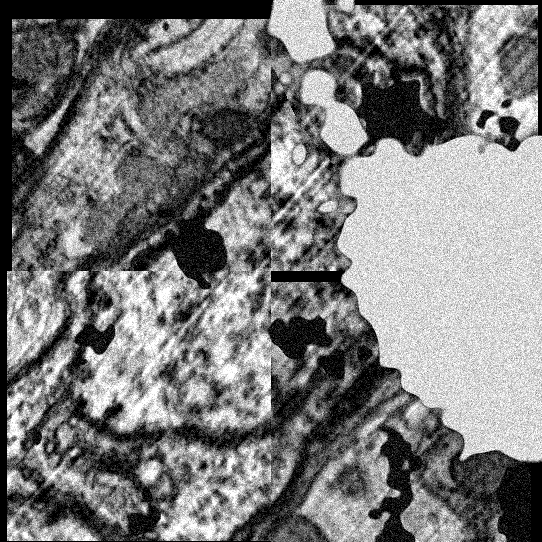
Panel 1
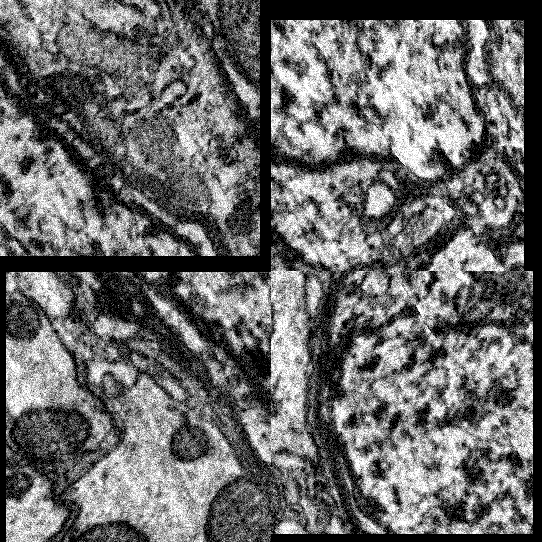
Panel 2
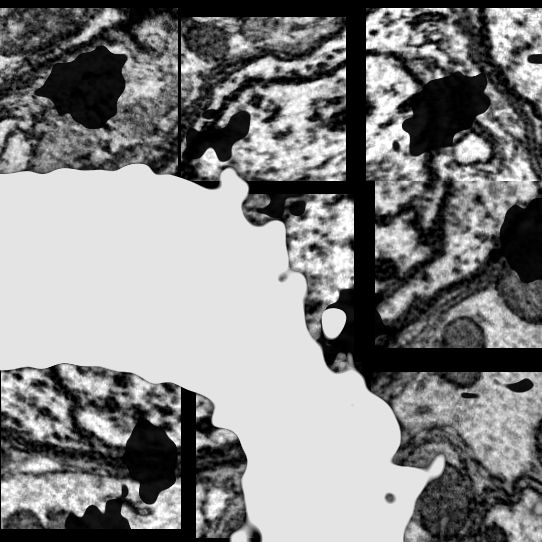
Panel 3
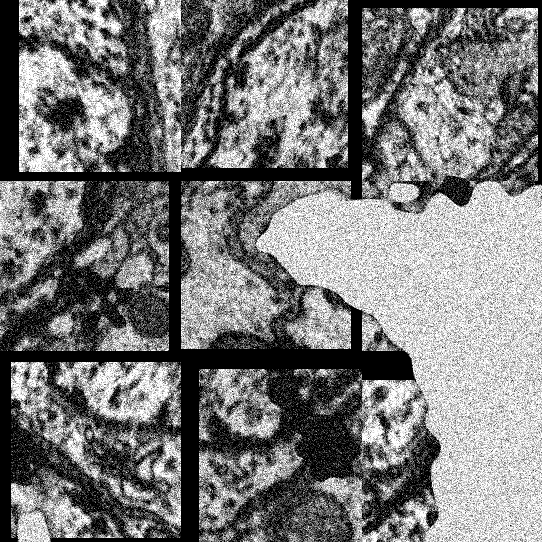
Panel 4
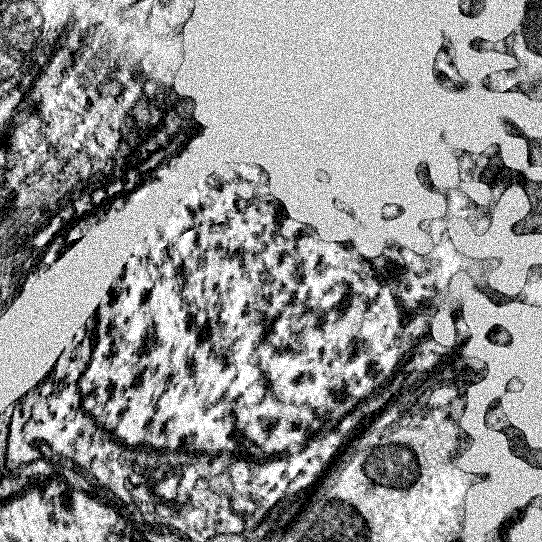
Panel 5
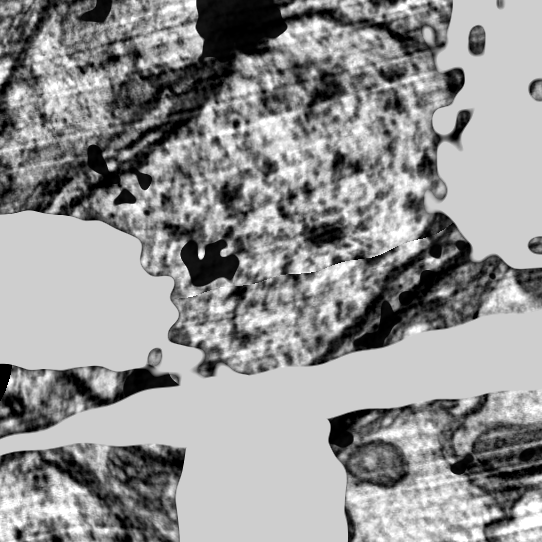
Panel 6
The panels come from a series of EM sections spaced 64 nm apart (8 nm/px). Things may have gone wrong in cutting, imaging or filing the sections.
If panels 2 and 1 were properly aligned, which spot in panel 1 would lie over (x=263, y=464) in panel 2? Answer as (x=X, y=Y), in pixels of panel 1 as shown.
(x=278, y=502)

